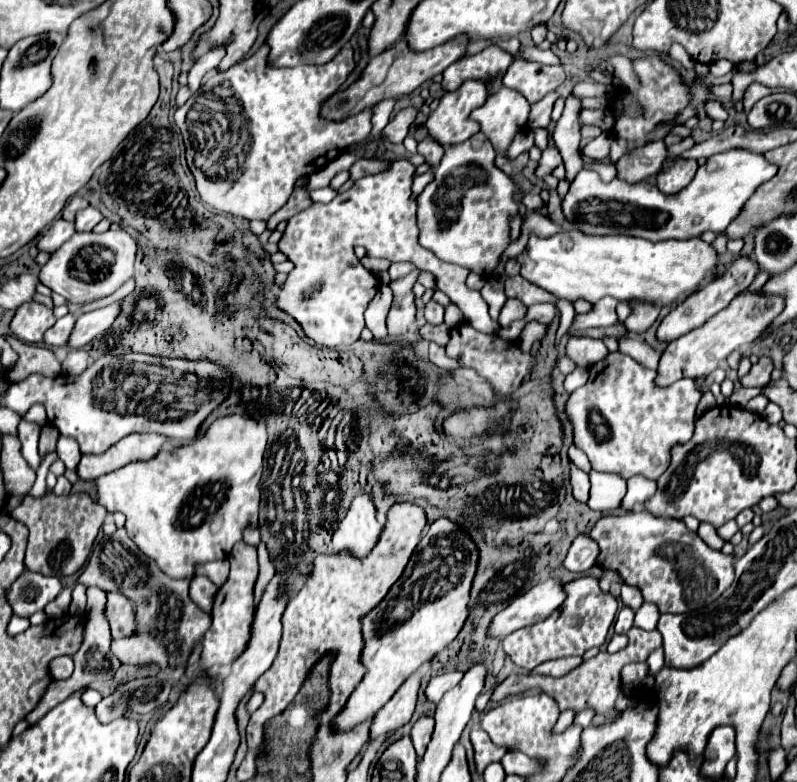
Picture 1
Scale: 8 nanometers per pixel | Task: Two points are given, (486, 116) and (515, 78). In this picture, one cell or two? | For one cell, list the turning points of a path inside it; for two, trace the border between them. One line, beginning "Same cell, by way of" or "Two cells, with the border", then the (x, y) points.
Two cells, with the border (504, 85), (506, 87), (509, 87), (510, 89), (516, 89), (516, 91), (519, 91), (525, 97), (525, 100), (528, 100), (531, 104)

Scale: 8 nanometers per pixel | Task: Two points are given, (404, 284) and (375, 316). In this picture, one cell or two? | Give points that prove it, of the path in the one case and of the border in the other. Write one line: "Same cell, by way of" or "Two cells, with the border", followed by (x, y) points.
Two cells, with the border (388, 335), (387, 316), (389, 310), (391, 309), (391, 304), (393, 301), (393, 291), (390, 289), (389, 284)

